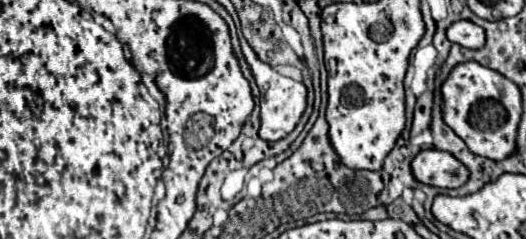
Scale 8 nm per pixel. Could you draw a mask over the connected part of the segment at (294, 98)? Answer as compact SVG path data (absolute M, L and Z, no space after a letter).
M239 35L239 43L241 43L241 51L243 51L243 57L255 77L255 83L261 91L261 101L259 101L259 107L261 107L261 113L259 113L259 119L261 119L261 127L259 127L259 137L263 141L279 141L283 137L287 137L295 125L299 123L299 117L303 115L305 107L307 107L307 89L303 83L299 81L293 81L289 77L283 77L279 75L271 65L259 61L259 57L253 53L253 49L249 47L249 43Z

